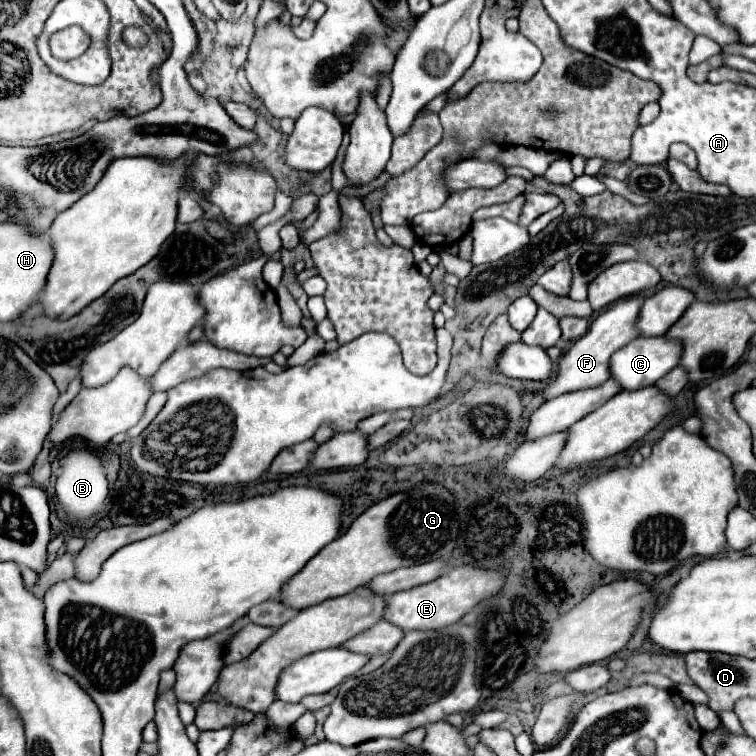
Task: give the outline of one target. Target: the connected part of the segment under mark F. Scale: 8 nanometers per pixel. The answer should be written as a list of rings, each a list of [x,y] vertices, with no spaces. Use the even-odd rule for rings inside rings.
[[[624,298],[618,300],[616,304],[610,304],[610,308],[606,308],[598,318],[592,320],[588,332],[578,338],[562,356],[558,362],[558,374],[554,378],[550,378],[544,386],[544,400],[552,400],[560,394],[566,392],[574,392],[574,390],[582,390],[582,388],[596,388],[600,384],[604,384],[610,376],[608,376],[608,360],[610,356],[622,348],[624,344],[628,344],[630,340],[634,340],[638,336],[634,322],[636,316],[640,312],[644,298]]]

